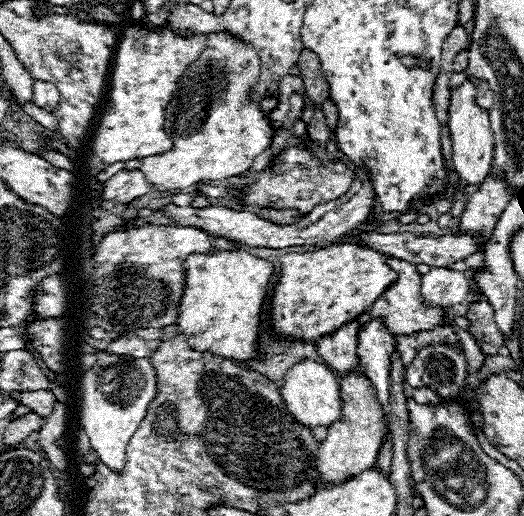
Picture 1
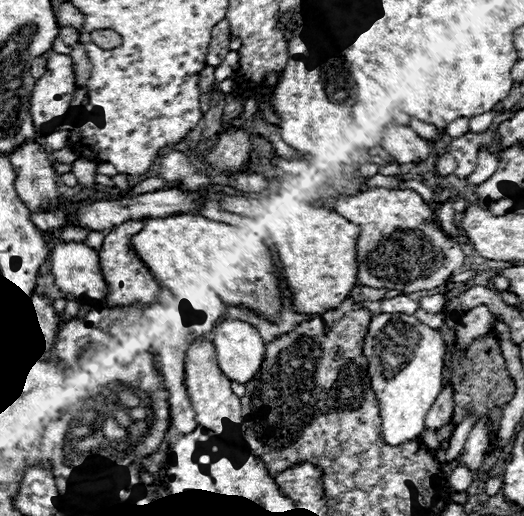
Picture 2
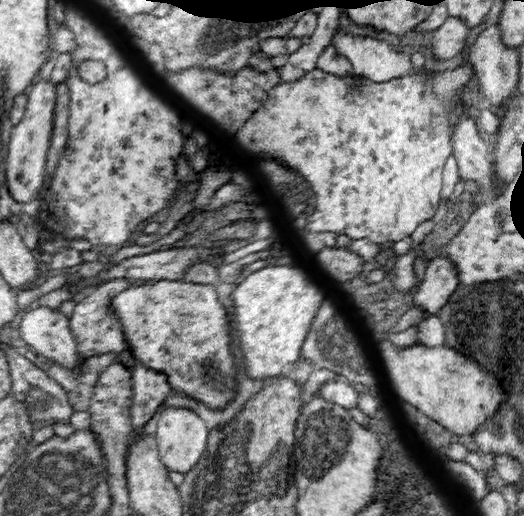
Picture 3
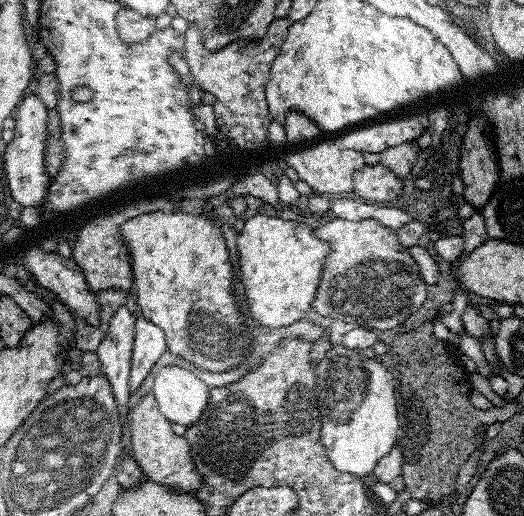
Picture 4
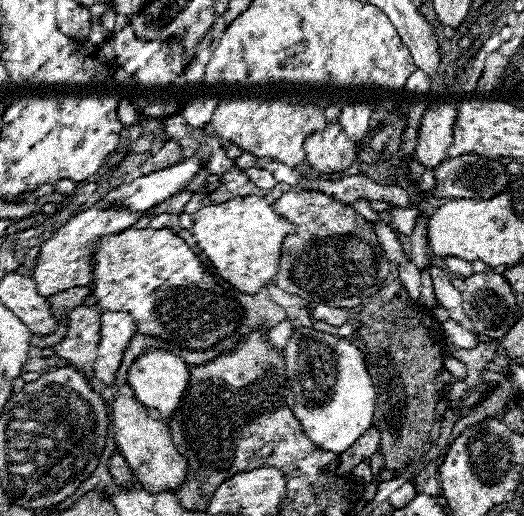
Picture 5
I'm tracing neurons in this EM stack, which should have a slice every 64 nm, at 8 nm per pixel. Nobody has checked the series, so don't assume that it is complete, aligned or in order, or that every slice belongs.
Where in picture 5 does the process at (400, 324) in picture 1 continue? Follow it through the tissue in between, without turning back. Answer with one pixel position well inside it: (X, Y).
(66, 264)

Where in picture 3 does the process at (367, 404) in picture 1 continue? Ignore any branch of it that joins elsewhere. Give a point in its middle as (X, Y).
(153, 496)

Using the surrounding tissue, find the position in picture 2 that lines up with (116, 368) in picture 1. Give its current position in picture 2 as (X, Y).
(403, 321)

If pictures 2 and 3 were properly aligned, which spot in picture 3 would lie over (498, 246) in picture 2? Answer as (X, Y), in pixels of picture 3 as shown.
(401, 380)

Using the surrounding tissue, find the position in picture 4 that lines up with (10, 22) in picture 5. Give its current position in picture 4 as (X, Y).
(64, 27)

